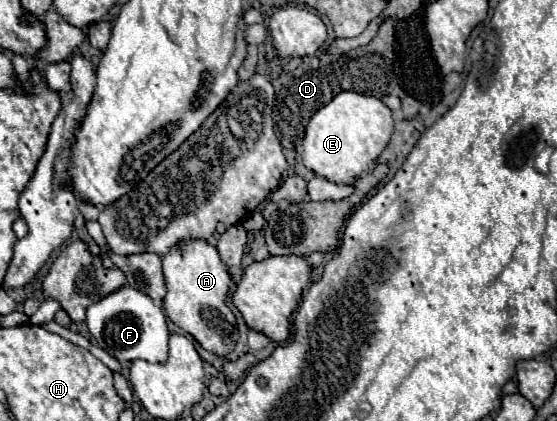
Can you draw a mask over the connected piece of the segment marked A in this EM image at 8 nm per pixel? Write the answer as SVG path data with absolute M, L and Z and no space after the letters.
M188 239L172 245L170 253L162 255L162 267L168 289L164 297L168 319L182 331L190 333L206 351L212 351L220 357L228 355L236 343L236 337L232 337L236 331L236 319L224 303L232 279L226 265L220 261L218 251L202 239Z

